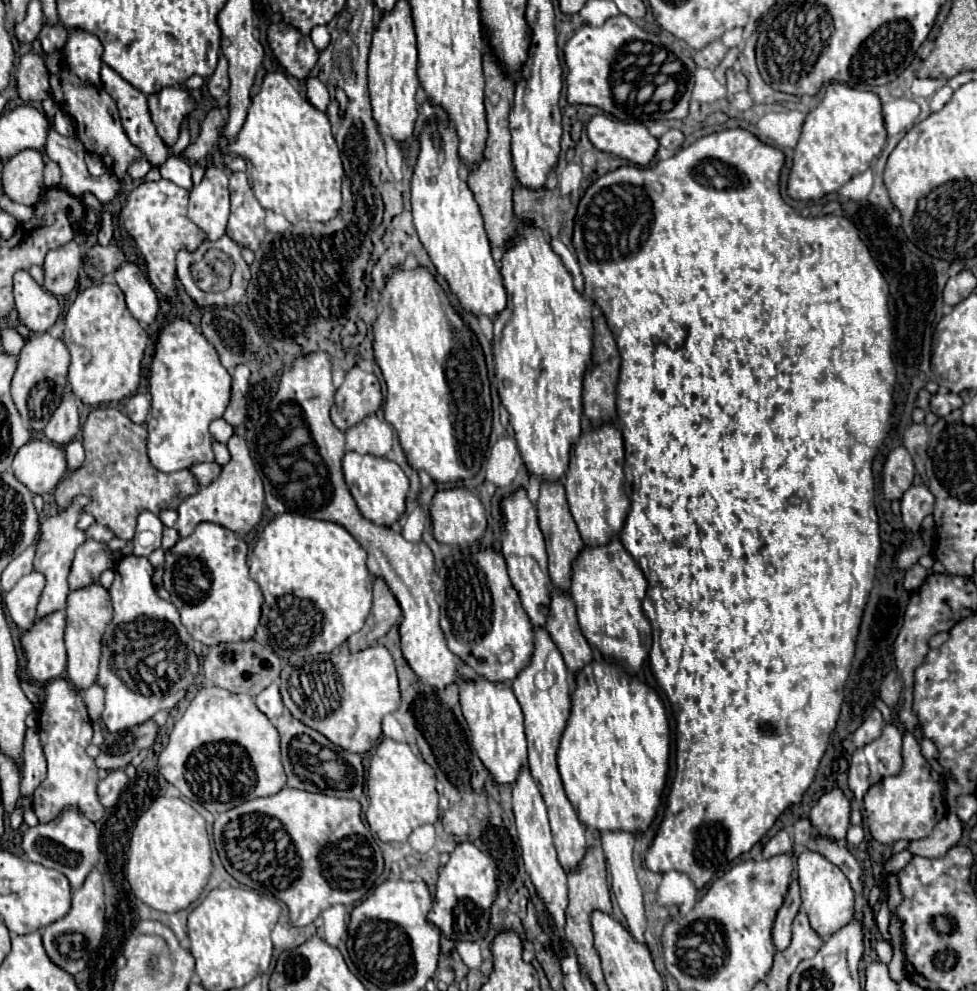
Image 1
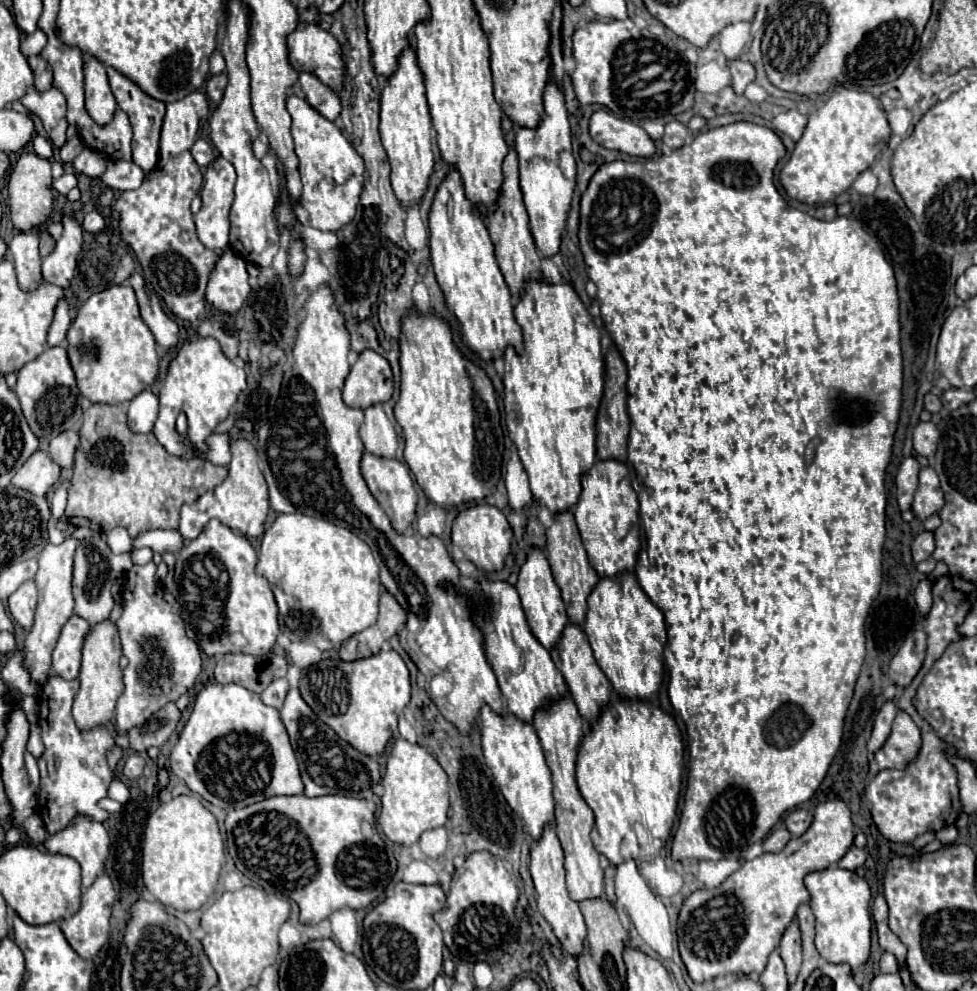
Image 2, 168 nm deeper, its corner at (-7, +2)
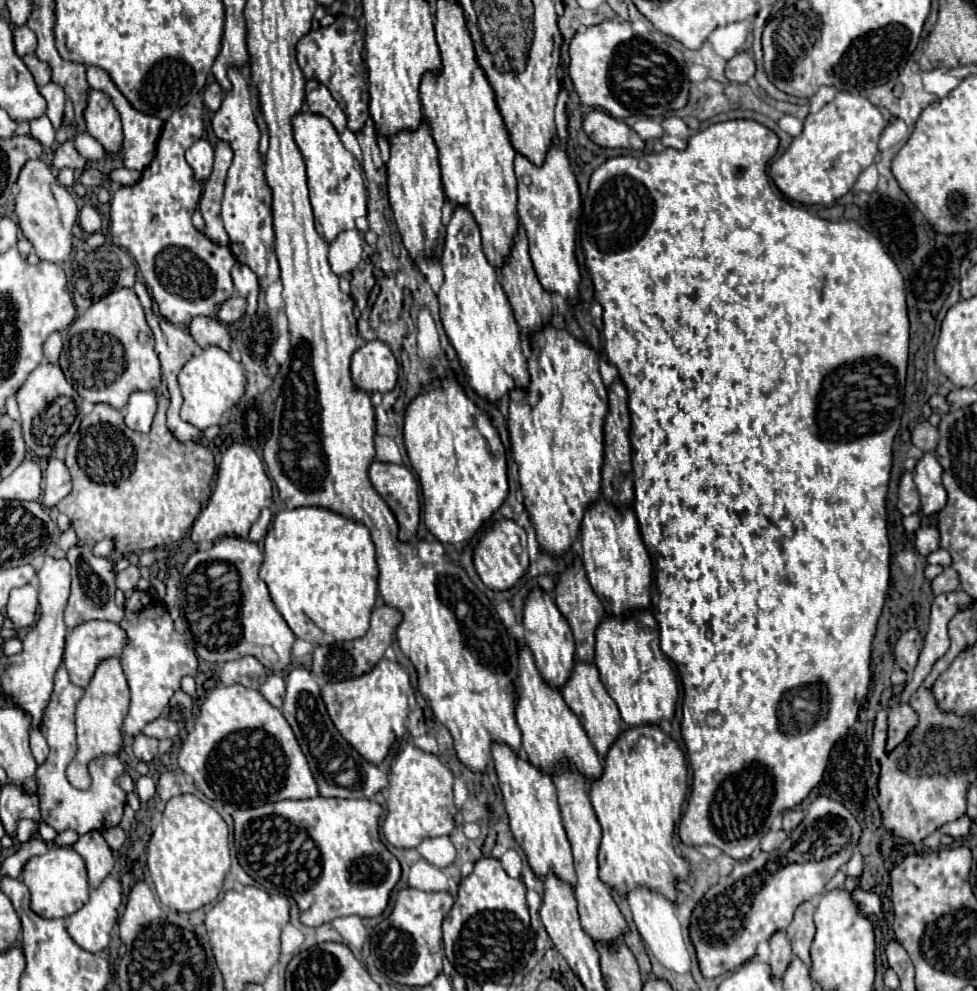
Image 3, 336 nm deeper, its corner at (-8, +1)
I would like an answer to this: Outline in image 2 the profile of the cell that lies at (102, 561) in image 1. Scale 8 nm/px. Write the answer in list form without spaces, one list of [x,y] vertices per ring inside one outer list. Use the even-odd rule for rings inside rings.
[[[83,539],[75,553],[75,569],[73,569],[73,597],[75,597],[75,613],[89,623],[97,623],[109,617],[113,609],[111,585],[119,579],[127,569],[131,569],[131,553],[115,555],[109,545],[99,539]]]

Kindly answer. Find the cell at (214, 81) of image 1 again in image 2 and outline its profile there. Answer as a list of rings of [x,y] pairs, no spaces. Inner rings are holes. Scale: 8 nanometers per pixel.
[[[223,71],[219,75],[211,75],[211,79],[207,81],[207,95],[209,95],[209,99],[219,103],[223,99],[225,87],[227,87],[227,71]]]

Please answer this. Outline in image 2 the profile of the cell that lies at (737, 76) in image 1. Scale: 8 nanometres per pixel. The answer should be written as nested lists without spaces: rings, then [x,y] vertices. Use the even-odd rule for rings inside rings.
[[[737,59],[737,61],[731,61],[729,71],[731,71],[731,77],[733,77],[733,91],[735,91],[737,95],[743,95],[745,87],[755,79],[755,69],[753,69],[753,65],[747,63],[747,61]]]

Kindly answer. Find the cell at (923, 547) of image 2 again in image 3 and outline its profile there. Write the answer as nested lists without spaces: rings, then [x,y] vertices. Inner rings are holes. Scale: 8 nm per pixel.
[[[924,526],[916,532],[916,550],[922,556],[928,556],[930,552],[938,550],[940,546],[940,532],[934,526]]]

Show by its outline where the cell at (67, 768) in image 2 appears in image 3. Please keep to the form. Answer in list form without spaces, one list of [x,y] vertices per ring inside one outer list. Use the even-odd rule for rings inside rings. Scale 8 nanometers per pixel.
[[[58,668],[54,678],[54,692],[40,726],[40,732],[50,746],[50,754],[48,754],[48,760],[36,770],[36,778],[42,790],[40,814],[44,822],[48,822],[56,832],[76,830],[78,834],[86,834],[92,830],[108,830],[112,826],[118,826],[124,812],[124,804],[126,804],[126,792],[116,784],[116,778],[120,778],[126,772],[126,768],[116,756],[106,756],[106,758],[90,762],[92,788],[86,792],[76,790],[66,778],[66,766],[72,762],[76,754],[74,708],[76,708],[76,702],[82,698],[82,694],[84,690],[70,682],[66,668]]]

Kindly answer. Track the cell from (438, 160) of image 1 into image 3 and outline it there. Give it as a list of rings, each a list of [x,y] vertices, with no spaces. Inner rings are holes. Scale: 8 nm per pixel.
[[[464,206],[454,210],[452,220],[446,226],[440,264],[444,270],[444,284],[438,292],[438,300],[446,336],[456,350],[468,386],[478,396],[498,404],[514,388],[526,388],[530,376],[520,344],[520,328],[500,286],[498,272],[488,264],[482,252],[480,230]]]

